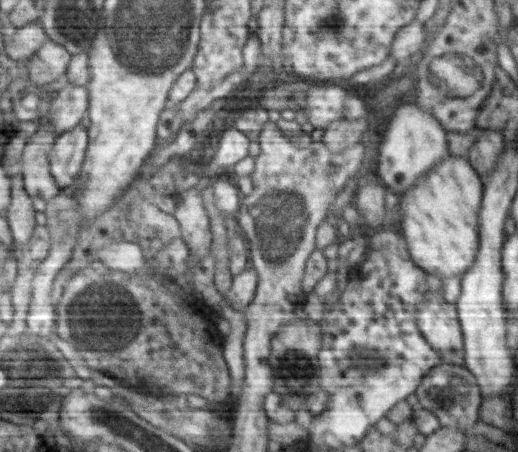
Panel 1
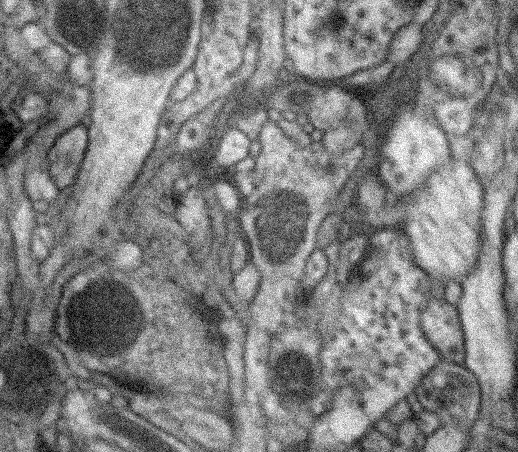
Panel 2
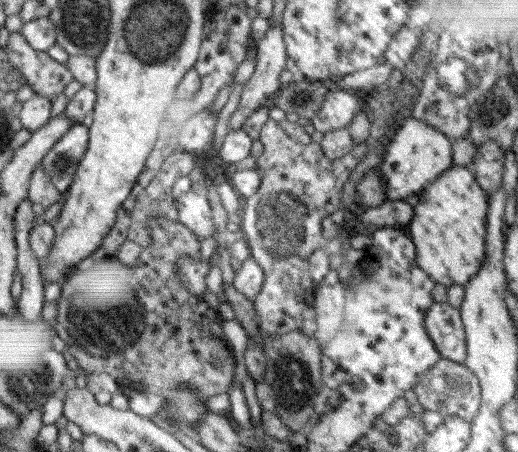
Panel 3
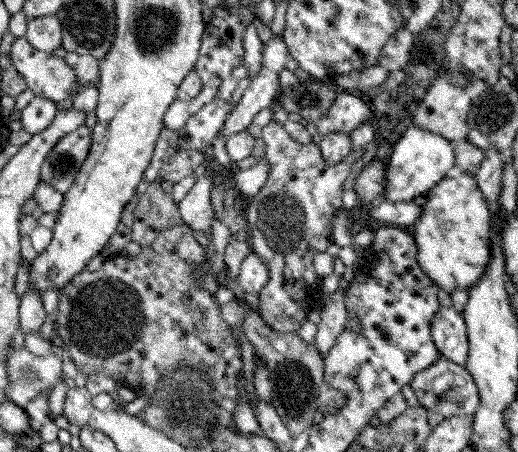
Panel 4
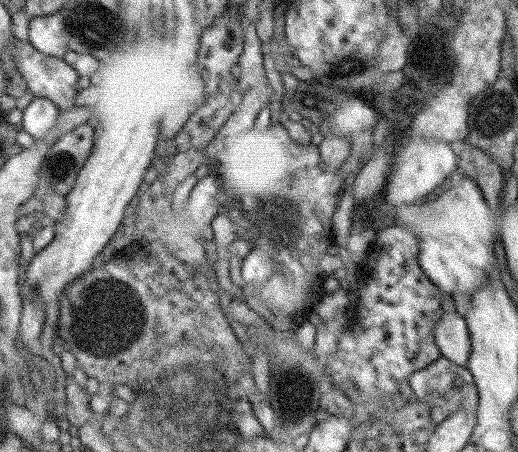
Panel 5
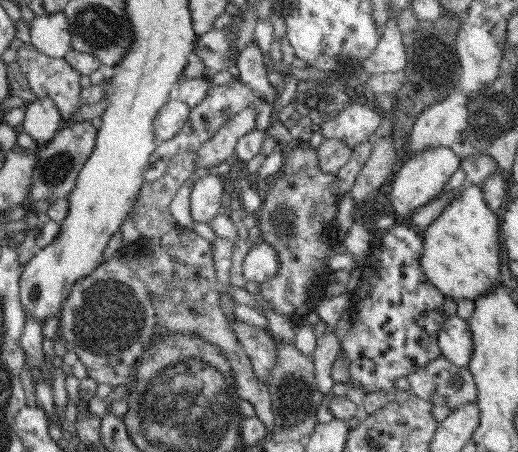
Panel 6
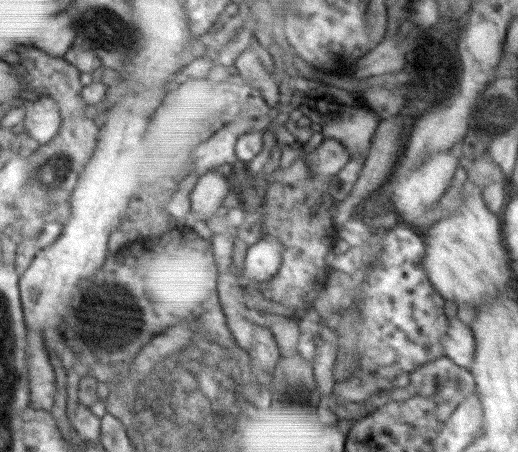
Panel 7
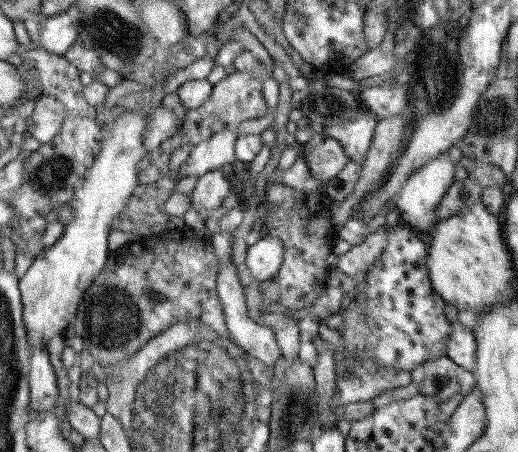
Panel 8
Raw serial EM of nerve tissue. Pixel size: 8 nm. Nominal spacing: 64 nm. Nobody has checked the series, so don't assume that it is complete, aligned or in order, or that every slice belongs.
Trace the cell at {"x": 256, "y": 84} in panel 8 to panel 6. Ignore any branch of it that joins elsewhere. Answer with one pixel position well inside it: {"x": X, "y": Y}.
{"x": 222, "y": 103}

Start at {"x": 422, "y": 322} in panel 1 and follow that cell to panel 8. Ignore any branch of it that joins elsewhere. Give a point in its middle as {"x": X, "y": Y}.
{"x": 463, "y": 347}

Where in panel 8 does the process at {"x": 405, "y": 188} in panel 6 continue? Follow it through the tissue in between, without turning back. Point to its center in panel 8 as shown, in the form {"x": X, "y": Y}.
{"x": 418, "y": 201}

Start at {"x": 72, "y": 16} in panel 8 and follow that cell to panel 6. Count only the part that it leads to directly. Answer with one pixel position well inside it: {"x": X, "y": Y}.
{"x": 50, "y": 35}

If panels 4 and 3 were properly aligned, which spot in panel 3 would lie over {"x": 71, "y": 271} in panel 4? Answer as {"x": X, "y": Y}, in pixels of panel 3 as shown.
{"x": 71, "y": 271}

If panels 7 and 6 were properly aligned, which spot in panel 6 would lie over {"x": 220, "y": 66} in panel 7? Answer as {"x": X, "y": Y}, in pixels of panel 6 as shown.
{"x": 220, "y": 66}

